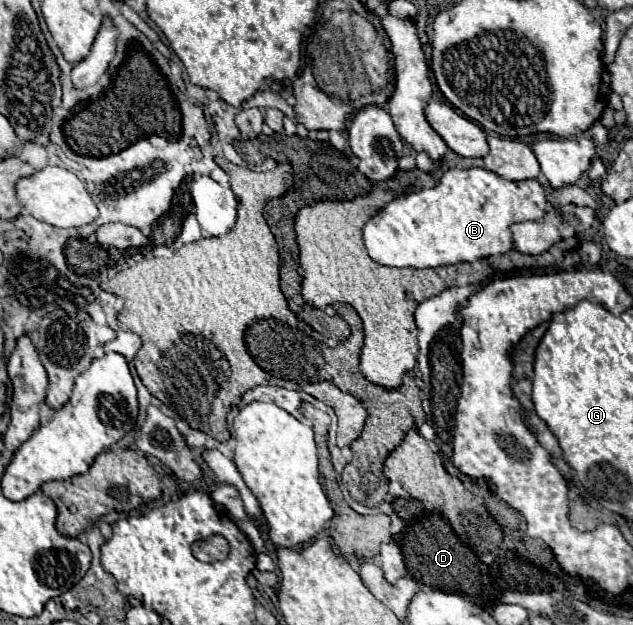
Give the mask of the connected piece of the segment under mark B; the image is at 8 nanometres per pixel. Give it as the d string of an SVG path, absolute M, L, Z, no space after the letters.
M484 168L446 170L434 188L388 202L364 226L368 256L384 266L436 268L512 250L510 224L544 218L546 194L536 178L510 182Z

